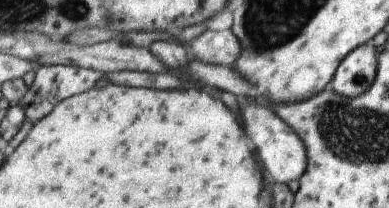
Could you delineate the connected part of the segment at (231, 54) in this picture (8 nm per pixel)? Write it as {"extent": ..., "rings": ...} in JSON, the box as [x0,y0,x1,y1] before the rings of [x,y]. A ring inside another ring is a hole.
{"extent":[190,30,243,65],"rings":[[[230,30],[206,31],[192,39],[190,53],[206,63],[236,65],[241,58],[243,45],[236,34]]]}

